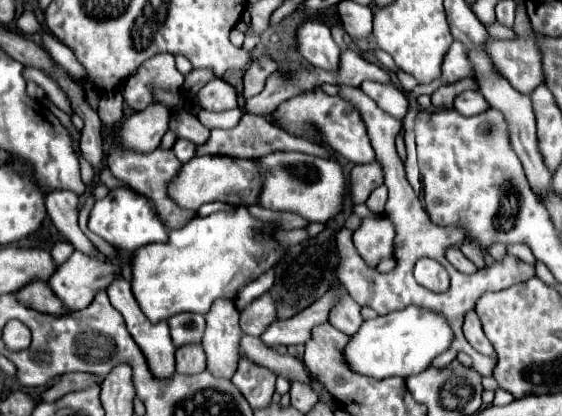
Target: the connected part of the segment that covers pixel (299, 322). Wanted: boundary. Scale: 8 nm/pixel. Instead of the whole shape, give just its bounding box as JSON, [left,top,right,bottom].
[262,291,338,347]

